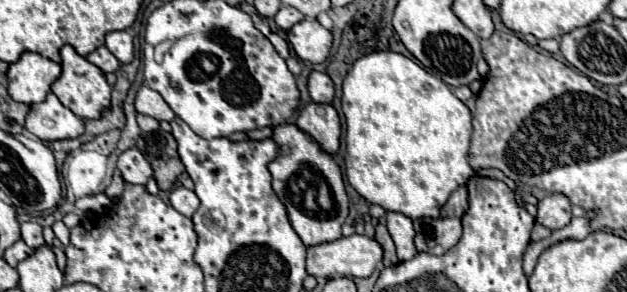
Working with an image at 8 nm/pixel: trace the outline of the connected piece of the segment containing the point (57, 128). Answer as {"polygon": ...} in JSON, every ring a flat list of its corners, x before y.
{"polygon":[[53,92,47,94,45,102,31,106,25,128,43,142,79,138,85,132,83,120,65,108]]}

